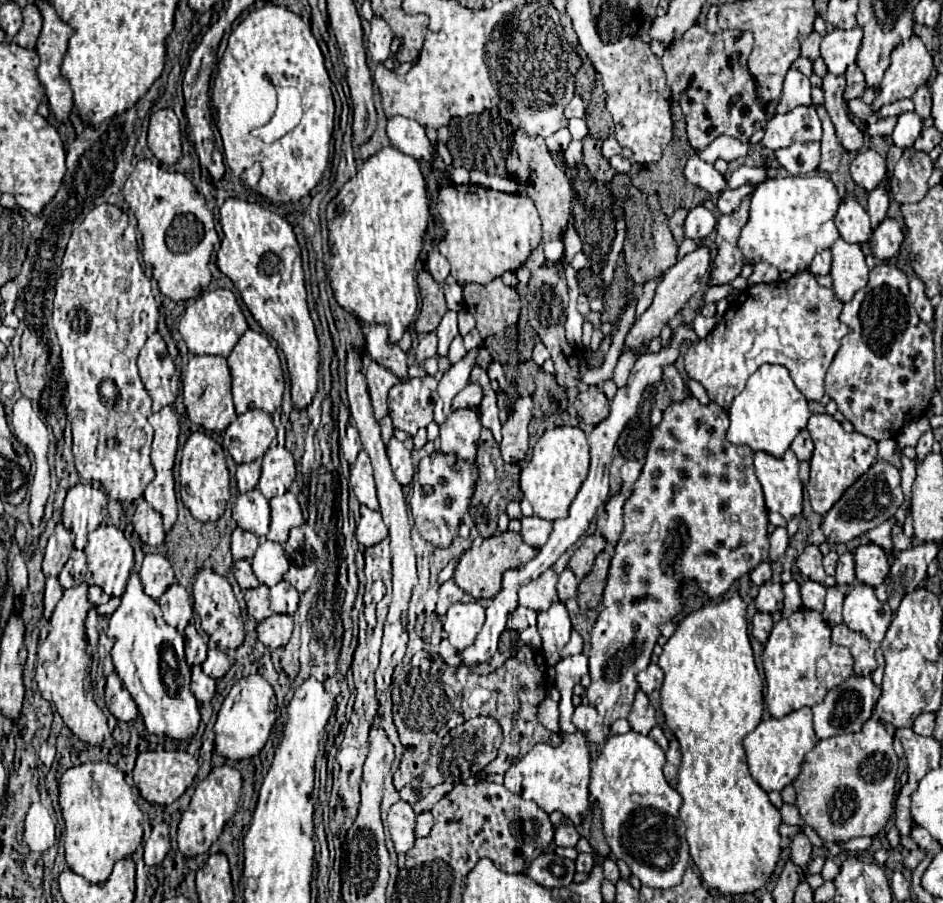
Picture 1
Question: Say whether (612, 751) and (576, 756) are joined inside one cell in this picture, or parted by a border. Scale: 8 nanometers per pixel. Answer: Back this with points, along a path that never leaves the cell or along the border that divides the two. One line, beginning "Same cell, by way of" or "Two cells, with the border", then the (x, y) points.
Two cells, with the border (592, 762), (588, 789), (591, 795), (590, 799), (593, 801)

